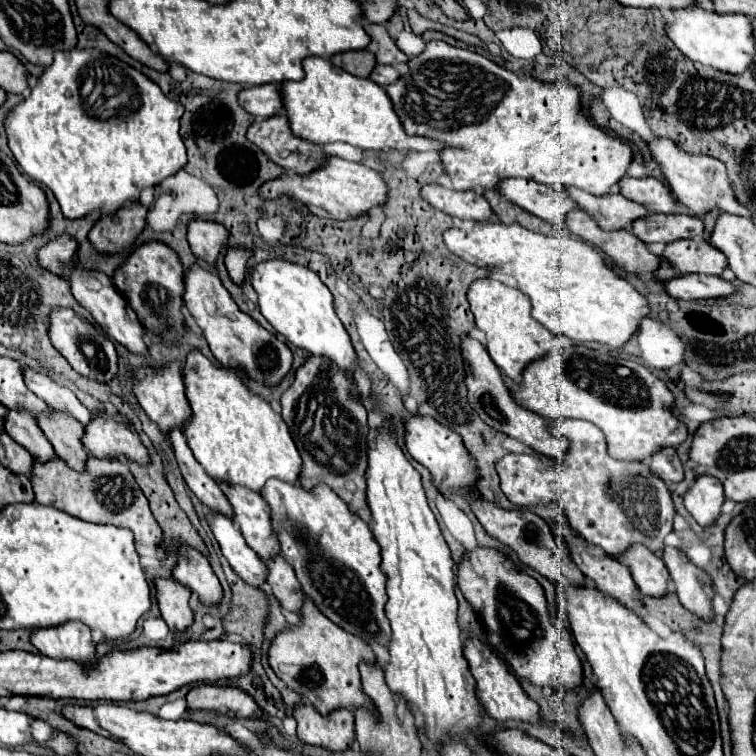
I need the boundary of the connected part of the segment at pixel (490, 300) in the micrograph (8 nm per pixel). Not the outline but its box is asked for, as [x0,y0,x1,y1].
[468,278,554,382]

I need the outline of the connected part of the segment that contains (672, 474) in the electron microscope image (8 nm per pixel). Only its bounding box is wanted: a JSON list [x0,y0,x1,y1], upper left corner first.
[650,448,684,482]

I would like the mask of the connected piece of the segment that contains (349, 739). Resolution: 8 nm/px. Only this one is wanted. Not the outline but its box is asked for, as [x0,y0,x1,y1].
[294,706,356,752]

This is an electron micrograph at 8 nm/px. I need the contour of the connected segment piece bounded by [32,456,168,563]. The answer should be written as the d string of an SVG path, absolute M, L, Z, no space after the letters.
M90 456L88 466L82 474L74 472L66 466L62 458L56 458L54 462L34 462L32 470L32 488L36 494L36 502L44 506L58 508L74 518L96 522L96 524L114 524L120 528L130 528L136 536L136 550L142 559L165 560L168 556L166 548L162 546L164 532L160 524L154 520L148 500L142 494L140 486L136 484L134 476L128 470L128 464L122 460L100 460Z

